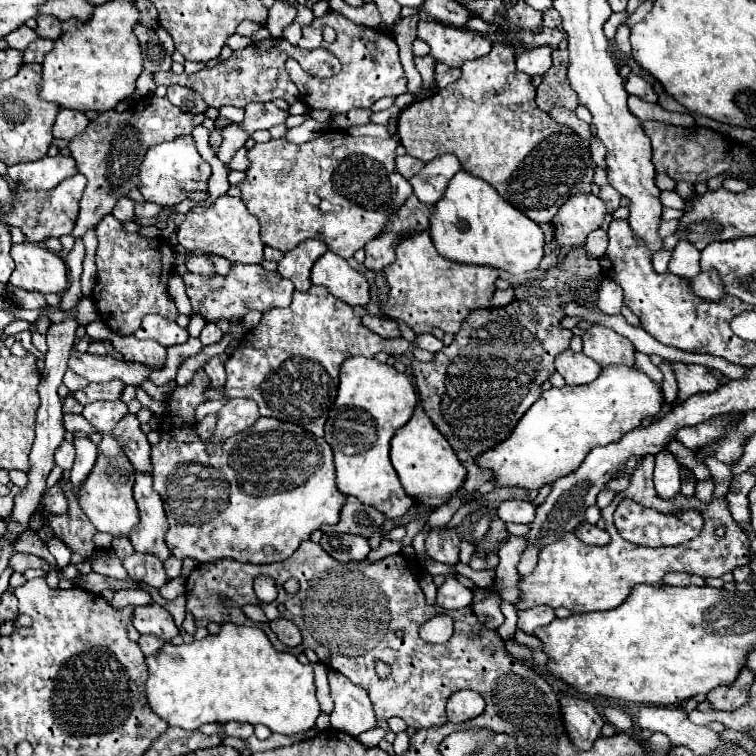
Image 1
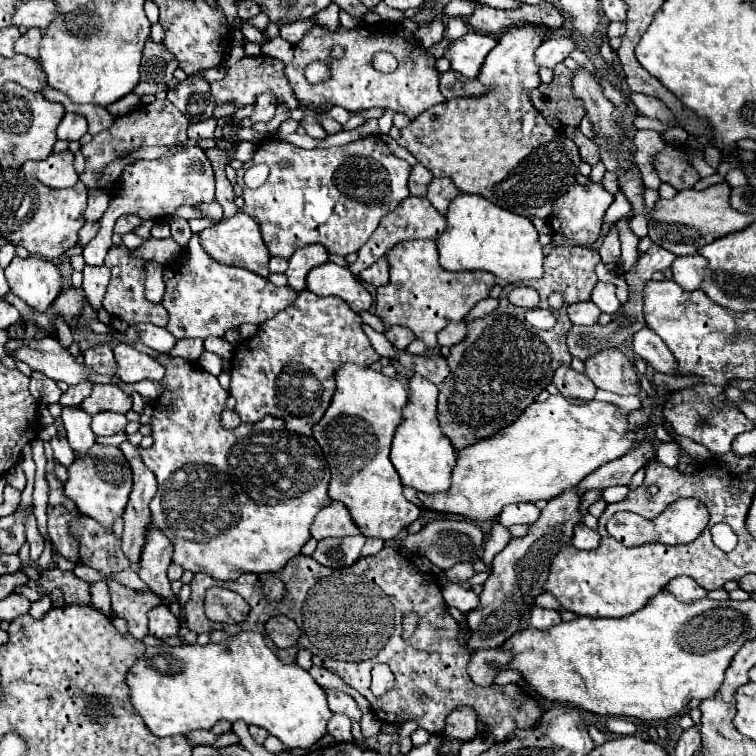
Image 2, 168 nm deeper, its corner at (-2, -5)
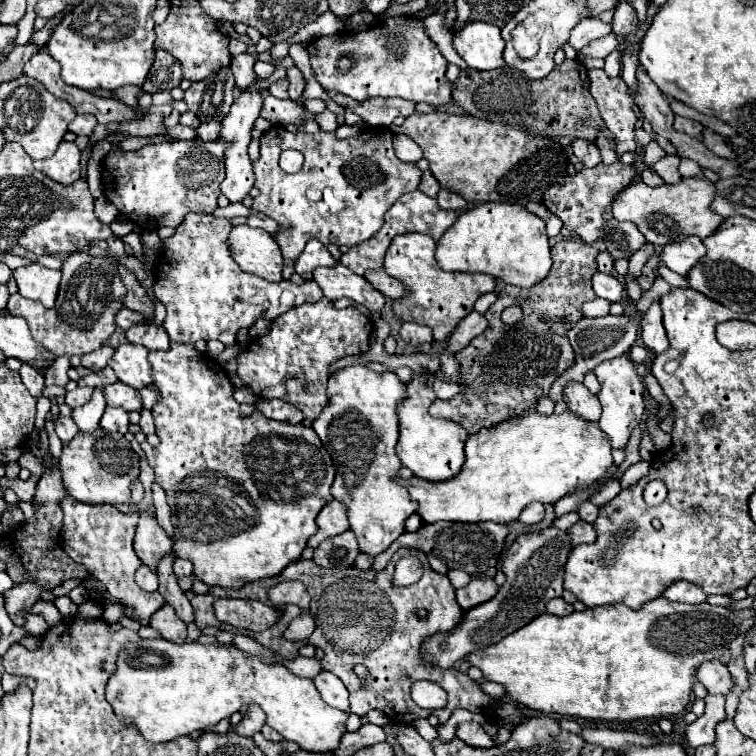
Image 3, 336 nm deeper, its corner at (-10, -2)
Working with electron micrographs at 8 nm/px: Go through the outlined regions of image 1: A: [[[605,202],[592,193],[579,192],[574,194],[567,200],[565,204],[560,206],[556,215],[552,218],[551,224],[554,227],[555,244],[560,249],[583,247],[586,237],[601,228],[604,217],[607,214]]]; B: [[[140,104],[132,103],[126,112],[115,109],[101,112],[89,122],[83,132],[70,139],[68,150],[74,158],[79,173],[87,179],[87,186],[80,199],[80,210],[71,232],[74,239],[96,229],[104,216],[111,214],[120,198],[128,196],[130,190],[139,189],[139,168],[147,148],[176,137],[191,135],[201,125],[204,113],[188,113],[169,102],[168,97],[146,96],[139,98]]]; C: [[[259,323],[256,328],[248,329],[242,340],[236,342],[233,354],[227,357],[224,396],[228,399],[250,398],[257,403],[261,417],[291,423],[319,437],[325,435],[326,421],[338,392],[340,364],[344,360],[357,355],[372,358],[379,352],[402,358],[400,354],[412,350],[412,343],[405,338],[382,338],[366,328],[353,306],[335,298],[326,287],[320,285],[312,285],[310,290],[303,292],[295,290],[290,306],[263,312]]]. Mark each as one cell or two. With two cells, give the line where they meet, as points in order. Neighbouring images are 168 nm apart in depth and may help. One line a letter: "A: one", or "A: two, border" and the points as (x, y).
A: one
B: one
C: one

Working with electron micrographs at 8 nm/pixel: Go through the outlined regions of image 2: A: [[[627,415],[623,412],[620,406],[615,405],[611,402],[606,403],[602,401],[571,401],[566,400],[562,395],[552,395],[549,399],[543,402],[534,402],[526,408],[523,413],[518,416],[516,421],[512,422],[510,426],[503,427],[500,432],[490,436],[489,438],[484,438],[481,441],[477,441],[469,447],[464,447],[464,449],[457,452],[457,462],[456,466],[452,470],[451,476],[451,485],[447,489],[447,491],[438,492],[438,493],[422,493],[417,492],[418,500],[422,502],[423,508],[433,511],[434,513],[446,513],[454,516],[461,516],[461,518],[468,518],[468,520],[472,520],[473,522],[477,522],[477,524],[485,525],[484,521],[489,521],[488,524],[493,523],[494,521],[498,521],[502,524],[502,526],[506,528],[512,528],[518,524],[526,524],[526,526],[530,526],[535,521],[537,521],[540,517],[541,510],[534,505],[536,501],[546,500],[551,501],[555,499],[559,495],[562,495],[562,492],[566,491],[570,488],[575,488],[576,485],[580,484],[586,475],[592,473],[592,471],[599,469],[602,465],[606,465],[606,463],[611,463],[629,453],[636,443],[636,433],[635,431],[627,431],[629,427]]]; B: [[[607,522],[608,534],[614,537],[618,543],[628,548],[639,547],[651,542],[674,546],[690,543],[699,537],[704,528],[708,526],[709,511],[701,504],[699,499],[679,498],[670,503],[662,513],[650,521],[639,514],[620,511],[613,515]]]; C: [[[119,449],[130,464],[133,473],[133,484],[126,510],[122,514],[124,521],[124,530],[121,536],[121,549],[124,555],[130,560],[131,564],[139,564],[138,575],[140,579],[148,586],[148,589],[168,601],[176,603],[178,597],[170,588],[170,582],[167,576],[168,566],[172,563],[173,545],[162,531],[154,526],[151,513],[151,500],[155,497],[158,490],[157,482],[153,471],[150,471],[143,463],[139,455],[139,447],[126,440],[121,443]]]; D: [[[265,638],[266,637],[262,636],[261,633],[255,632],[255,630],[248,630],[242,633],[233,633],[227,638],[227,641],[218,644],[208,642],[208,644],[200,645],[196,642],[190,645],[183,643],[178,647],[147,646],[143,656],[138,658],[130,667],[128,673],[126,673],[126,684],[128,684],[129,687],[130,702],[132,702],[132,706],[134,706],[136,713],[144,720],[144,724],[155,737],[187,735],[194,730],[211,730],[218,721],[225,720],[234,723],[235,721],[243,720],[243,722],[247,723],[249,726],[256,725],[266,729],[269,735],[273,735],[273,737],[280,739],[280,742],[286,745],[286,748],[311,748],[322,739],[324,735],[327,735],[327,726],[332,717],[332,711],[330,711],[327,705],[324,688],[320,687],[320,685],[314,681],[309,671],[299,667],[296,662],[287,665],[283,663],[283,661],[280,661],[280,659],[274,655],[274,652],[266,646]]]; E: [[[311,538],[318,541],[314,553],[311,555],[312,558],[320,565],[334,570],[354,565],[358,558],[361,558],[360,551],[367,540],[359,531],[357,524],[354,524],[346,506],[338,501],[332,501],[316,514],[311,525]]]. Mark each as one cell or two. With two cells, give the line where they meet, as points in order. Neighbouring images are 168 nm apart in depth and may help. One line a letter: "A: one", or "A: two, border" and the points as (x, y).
A: two, border (534, 503), (522, 501), (508, 504), (499, 513), (496, 520)
B: one
C: two, border (153, 524), (146, 530), (145, 542), (142, 545), (141, 555), (138, 560), (139, 563)
D: one
E: two, border (361, 534), (327, 537), (321, 538), (318, 541)

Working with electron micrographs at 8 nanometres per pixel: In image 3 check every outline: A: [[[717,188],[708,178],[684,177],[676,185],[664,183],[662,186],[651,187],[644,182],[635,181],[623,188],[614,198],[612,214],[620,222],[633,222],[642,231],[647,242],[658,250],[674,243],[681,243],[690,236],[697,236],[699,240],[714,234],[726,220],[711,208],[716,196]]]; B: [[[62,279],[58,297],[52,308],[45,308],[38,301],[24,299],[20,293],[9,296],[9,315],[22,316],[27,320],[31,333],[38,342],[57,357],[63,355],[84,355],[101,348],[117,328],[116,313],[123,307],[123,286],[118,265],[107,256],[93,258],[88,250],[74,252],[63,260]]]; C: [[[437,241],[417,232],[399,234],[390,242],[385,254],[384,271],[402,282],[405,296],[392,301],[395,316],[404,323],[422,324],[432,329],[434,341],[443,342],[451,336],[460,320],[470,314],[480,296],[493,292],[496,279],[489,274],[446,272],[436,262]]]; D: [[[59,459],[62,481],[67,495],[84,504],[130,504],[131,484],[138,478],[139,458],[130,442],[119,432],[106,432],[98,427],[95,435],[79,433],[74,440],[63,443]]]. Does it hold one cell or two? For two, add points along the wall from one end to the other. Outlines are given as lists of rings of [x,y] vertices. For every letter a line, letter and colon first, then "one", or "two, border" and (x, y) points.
A: one
B: one
C: one
D: one

